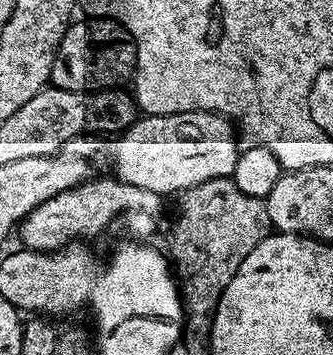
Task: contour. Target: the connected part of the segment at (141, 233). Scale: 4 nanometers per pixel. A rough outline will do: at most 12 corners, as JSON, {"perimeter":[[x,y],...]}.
{"perimeter":[[116,177],[80,183],[31,209],[22,248],[60,251],[125,215],[145,241],[162,196]]}

